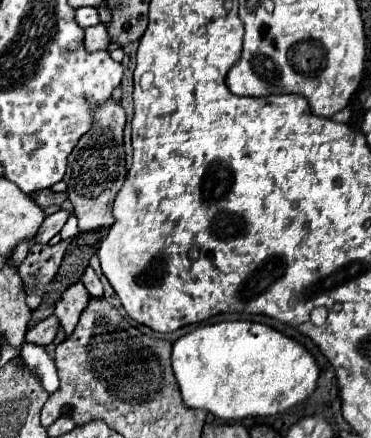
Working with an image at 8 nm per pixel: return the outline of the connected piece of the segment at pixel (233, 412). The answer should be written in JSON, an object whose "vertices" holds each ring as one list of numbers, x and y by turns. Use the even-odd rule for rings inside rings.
{"vertices":[[249,320,207,324,183,334,173,342,171,368,183,404,189,408,207,410,215,418,225,422,241,422,245,418,267,418,267,416,283,414,289,408,297,406,299,402,307,400,315,392,319,380,317,360,299,340,289,338,271,326,249,322]]}

